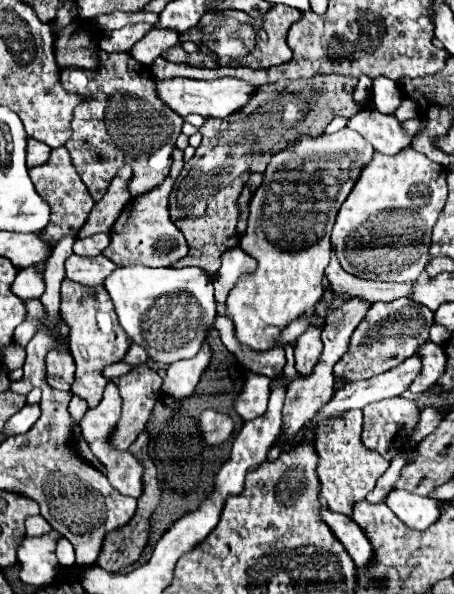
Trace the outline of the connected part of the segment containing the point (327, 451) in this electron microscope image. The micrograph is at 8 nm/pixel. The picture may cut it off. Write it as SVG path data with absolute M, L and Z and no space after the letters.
M350 410L336 419L323 421L316 427L316 451L320 455L320 483L322 497L330 511L352 515L354 503L362 501L376 485L376 479L388 469L388 461L380 459L374 451L368 451L361 441L363 414L361 410Z

